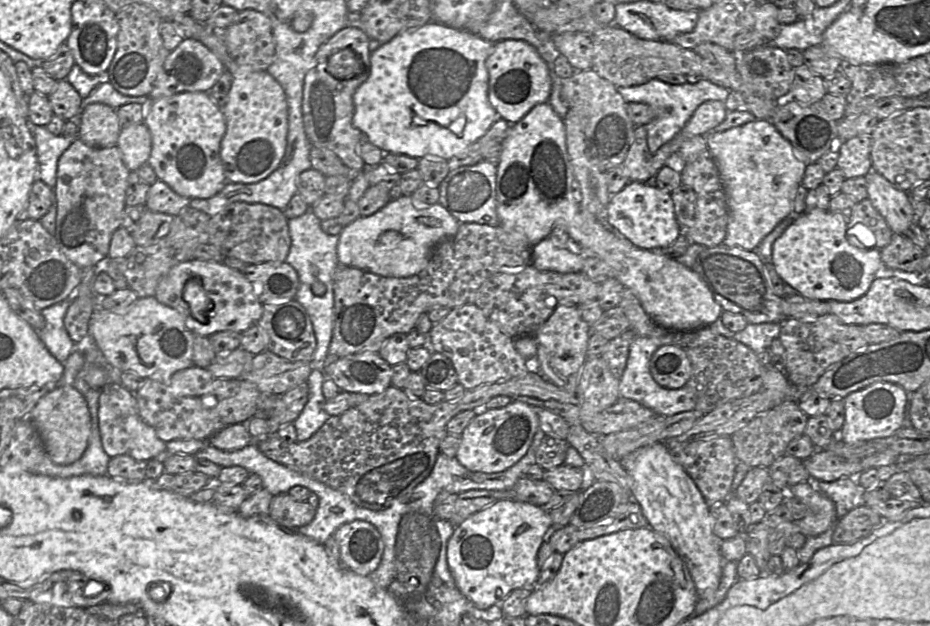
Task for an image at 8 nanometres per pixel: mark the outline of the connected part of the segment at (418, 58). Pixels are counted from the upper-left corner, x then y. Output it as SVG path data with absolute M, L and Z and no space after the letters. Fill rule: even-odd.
M433 21L401 32L370 53L369 77L353 95L353 126L385 153L446 161L464 158L469 147L500 119L488 100L489 74L486 60L494 46L495 43L469 31ZM458 117L464 117L466 121L461 136L456 136L448 129Z

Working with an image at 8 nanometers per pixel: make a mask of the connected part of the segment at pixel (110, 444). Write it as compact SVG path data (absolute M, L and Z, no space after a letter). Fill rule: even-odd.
M111 383L101 390L98 417L103 450L110 458L126 455L148 462L166 450L166 442L159 439L154 429L144 422L136 398L122 385Z

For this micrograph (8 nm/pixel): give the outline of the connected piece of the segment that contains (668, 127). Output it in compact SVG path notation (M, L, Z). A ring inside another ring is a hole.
M654 78L641 85L616 87L616 89L627 103L645 103L654 109L655 118L646 124L648 148L652 154L678 135L697 107L706 101L722 101L725 103L728 112L737 110L748 111L748 104L743 104L743 97L739 92L729 91L706 79L702 79L697 83L686 82L681 85L673 85Z

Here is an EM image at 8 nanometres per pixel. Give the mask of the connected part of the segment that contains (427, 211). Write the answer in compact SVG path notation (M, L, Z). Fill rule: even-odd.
M403 195L376 213L343 227L337 245L338 262L383 277L411 277L426 268L435 246L454 237L459 226L460 222L438 202L417 209L411 196Z

